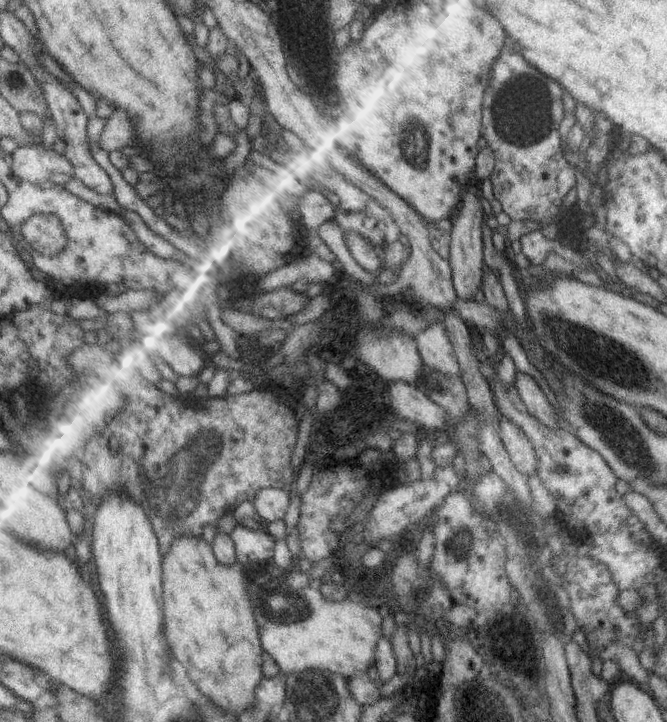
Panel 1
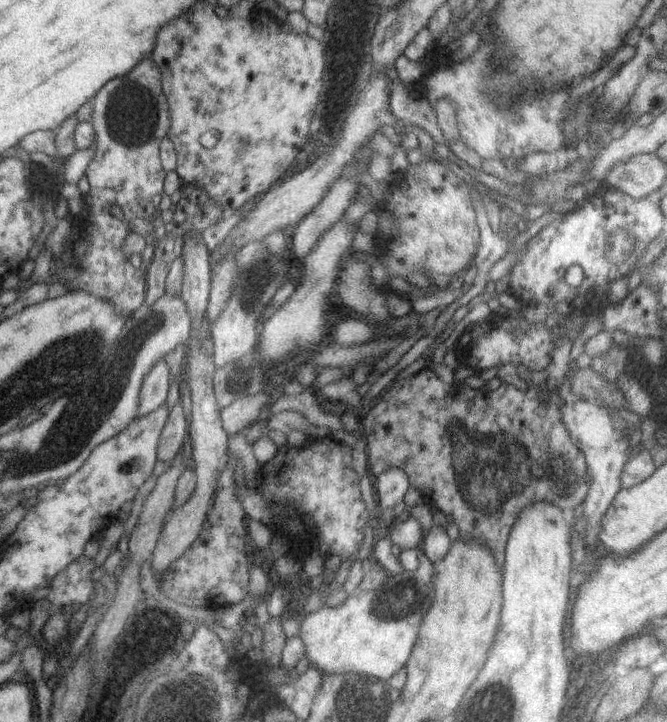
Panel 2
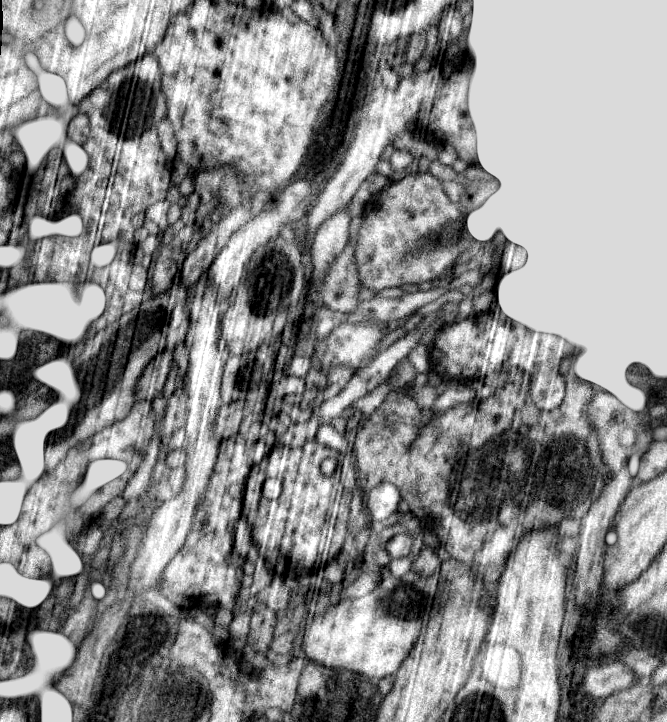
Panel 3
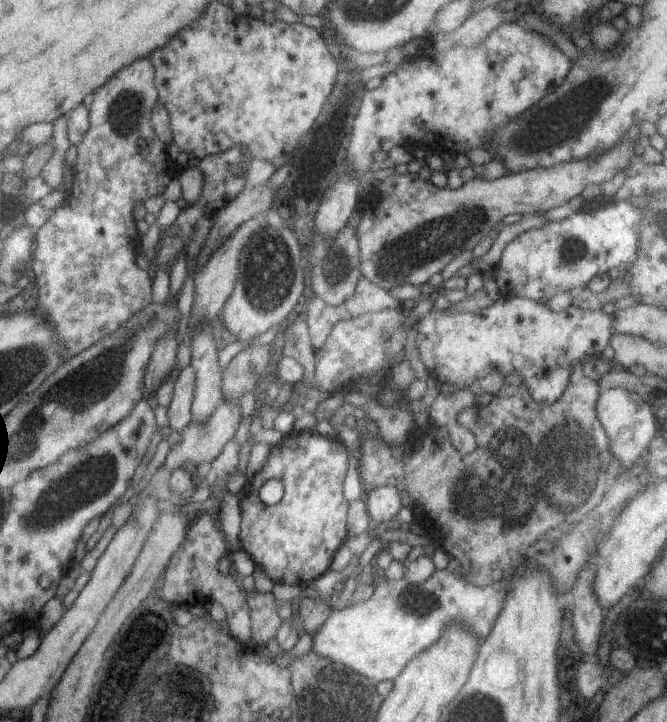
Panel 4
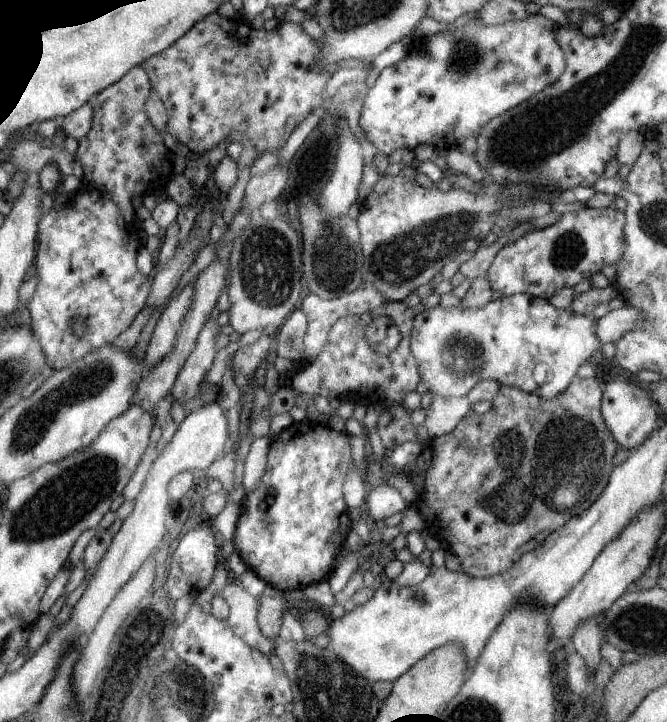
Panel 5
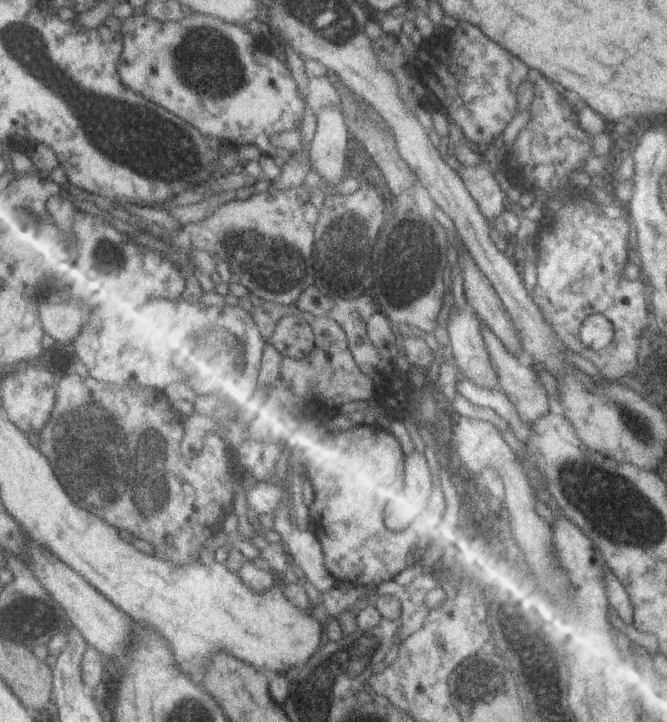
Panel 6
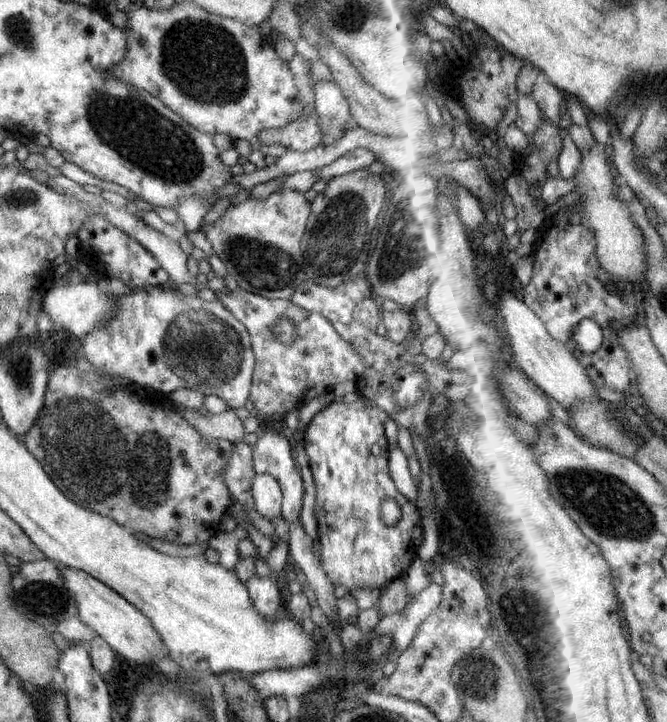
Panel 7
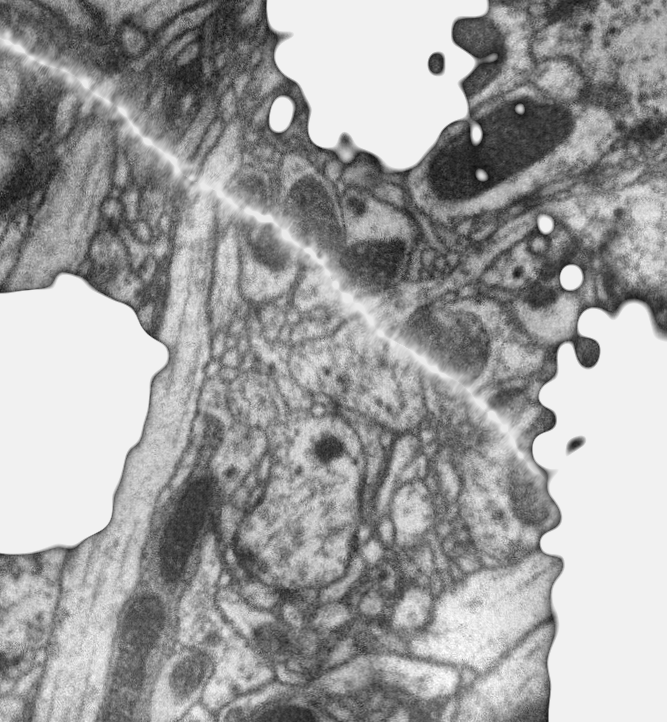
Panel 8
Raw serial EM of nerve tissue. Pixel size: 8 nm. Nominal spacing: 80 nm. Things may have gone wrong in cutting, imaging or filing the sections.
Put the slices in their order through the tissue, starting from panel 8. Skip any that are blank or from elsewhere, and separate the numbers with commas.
8, 7, 6, 5, 4, 3, 2, 1

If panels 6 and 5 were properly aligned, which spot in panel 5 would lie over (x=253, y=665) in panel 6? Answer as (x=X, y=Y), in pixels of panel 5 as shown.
(x=407, y=670)

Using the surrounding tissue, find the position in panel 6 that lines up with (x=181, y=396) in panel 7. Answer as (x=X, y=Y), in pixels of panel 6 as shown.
(x=177, y=395)

